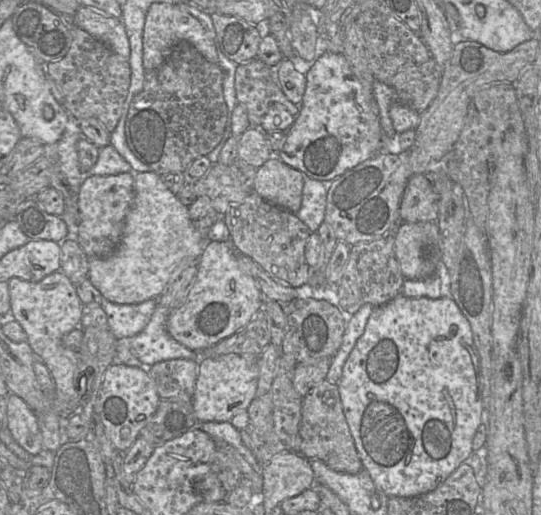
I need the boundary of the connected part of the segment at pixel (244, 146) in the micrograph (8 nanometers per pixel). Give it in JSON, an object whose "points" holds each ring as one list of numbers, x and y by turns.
{"points":[[250,126,239,137,238,157,255,169,271,159,271,155,271,148,259,127]]}

